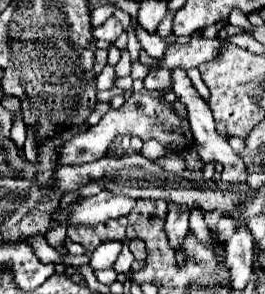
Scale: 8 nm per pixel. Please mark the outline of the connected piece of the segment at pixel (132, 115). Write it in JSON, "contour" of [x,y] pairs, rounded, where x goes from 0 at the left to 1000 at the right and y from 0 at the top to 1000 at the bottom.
{"contour":[[[536,303],[521,316],[498,316],[498,330],[453,364],[453,371],[415,371],[362,432],[294,452],[219,527],[219,554],[226,561],[294,561],[294,554],[340,554],[362,548],[392,527],[392,514],[415,500],[415,486],[430,480],[438,459],[513,459],[536,480],[558,473],[589,473],[611,493],[649,493],[664,507],[717,507],[732,493],[732,459],[717,446],[709,412],[687,412],[649,371],[642,357],[626,357],[619,344],[604,344],[611,310],[558,310]]]}

